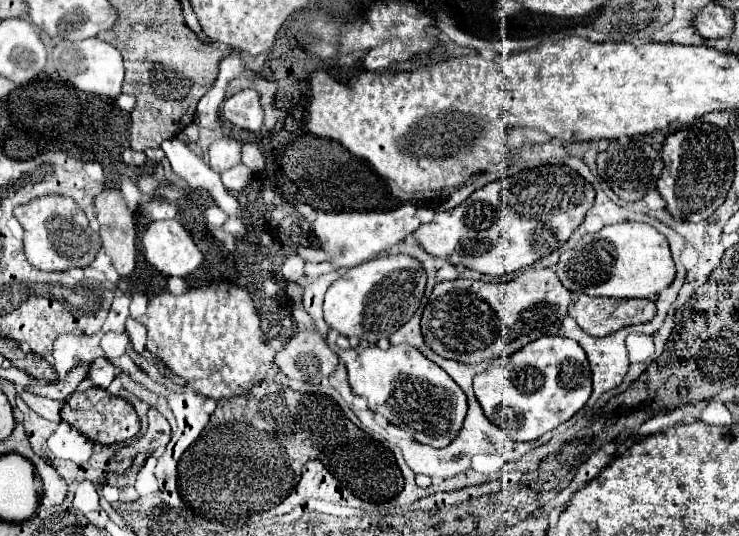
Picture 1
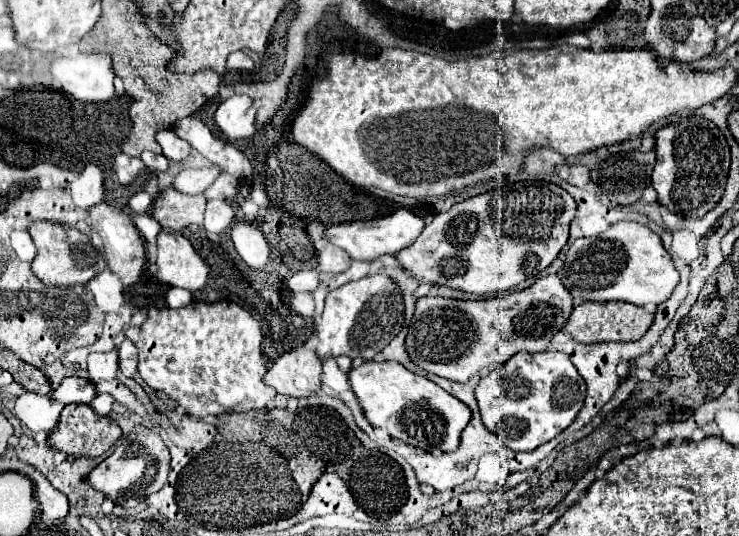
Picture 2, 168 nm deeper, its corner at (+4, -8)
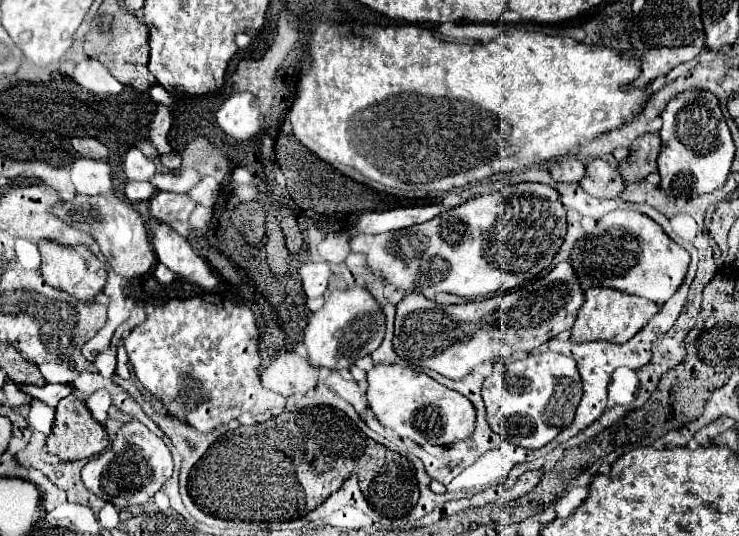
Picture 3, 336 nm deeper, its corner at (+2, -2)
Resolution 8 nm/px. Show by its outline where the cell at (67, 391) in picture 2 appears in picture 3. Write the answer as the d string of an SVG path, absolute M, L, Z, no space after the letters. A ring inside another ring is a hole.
M46 384L42 388L38 388L38 386L22 386L22 390L26 394L30 394L30 396L34 396L34 398L46 402L50 408L56 408L56 404L62 398L66 398L66 396L70 396L74 392L74 388L70 384Z

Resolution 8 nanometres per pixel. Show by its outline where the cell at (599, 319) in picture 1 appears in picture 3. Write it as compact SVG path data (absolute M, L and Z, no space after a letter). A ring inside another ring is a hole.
M588 288L584 296L586 300L578 310L578 318L574 320L574 326L572 326L570 340L574 342L592 342L592 340L608 340L616 344L626 342L638 330L642 330L660 308L650 300L644 300L640 296L630 296L626 292L612 290L612 288Z

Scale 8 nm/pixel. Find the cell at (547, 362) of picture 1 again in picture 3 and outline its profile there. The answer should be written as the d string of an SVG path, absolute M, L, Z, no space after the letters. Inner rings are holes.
M532 352L520 360L506 360L496 362L492 374L482 384L482 398L486 404L486 418L488 424L496 434L504 440L512 442L514 446L522 448L542 448L550 440L554 440L566 426L572 424L574 412L582 398L582 378L576 368L576 360L556 354L556 352Z

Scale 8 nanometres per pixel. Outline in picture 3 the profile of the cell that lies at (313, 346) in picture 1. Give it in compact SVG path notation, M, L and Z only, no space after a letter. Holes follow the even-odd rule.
M286 352L262 372L262 384L280 396L306 394L318 384L318 374L320 370L312 366L304 354Z

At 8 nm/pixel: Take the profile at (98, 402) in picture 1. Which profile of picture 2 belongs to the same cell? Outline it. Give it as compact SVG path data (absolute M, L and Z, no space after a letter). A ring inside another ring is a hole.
M68 404L64 406L62 414L60 414L60 420L56 424L56 428L50 432L48 436L48 446L58 450L58 452L64 452L68 456L102 456L104 452L110 450L110 446L120 438L120 426L108 418L108 416L98 416L90 406L86 404Z

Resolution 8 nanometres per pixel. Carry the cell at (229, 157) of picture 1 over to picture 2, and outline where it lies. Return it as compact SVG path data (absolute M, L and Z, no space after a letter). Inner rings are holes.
M210 166L210 168L202 168L202 170L186 168L174 178L172 188L176 188L182 194L190 194L190 196L202 194L206 190L206 186L210 186L220 172L222 170L218 166Z

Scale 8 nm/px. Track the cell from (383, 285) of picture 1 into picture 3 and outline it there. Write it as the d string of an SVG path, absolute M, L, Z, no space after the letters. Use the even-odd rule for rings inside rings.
M354 286L330 292L324 306L310 316L310 322L304 332L304 344L312 366L338 370L348 368L352 364L352 358L372 354L382 344L384 334L386 334L386 316L382 312L382 306L366 286Z

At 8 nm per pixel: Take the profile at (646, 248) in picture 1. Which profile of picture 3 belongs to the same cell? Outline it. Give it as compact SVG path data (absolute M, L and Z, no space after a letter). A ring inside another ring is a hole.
M616 210L600 218L594 232L576 242L570 258L582 290L592 286L616 288L652 300L658 306L674 296L690 264L690 254L682 246L674 244L660 224L636 210Z

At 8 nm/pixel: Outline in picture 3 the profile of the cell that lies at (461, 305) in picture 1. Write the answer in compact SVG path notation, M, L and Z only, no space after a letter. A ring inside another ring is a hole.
M560 262L532 286L466 304L444 306L420 292L410 292L396 306L394 350L414 366L460 380L486 360L532 352L562 330L570 330L582 302L584 292L568 262Z

